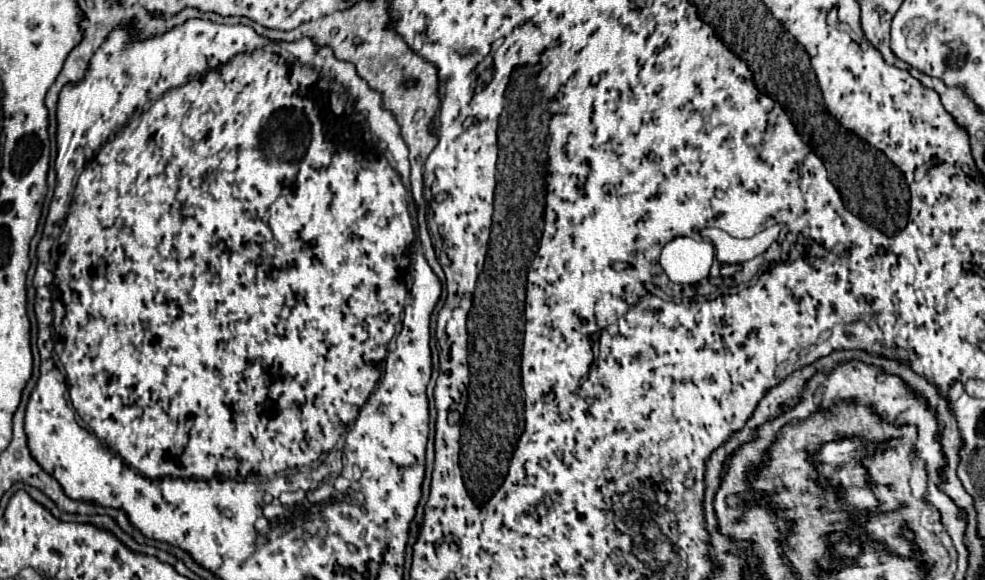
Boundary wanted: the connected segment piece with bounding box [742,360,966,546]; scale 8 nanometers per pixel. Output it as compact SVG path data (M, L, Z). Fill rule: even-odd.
M850 360L850 362L842 362L838 366L834 366L834 370L830 374L822 374L822 372L816 372L810 380L806 380L804 384L804 390L800 394L800 400L798 404L794 404L792 408L788 408L786 412L782 412L780 416L776 416L774 420L768 420L764 422L758 430L756 430L756 438L752 442L746 442L744 444L744 460L752 460L756 454L764 452L768 448L768 444L774 440L776 432L786 424L786 422L792 422L792 420L798 420L798 418L804 418L808 416L810 412L814 412L816 408L826 408L830 406L836 398L854 398L856 402L860 404L872 404L876 408L878 414L882 414L888 422L906 422L906 424L916 424L918 426L918 444L916 444L916 452L918 452L918 458L926 462L926 470L930 474L930 486L928 486L928 492L924 494L924 498L934 504L940 514L942 514L942 524L946 526L948 534L952 536L954 540L954 546L964 546L964 530L966 530L966 512L962 508L958 508L954 504L954 500L950 496L946 496L942 492L942 484L946 482L946 476L944 476L944 466L946 466L946 460L942 458L942 444L940 444L940 434L942 434L942 424L938 420L938 412L934 408L928 406L926 398L922 398L906 380L902 380L900 376L896 374L888 374L886 370L878 368L878 366L872 366L872 364L864 364L860 360Z

